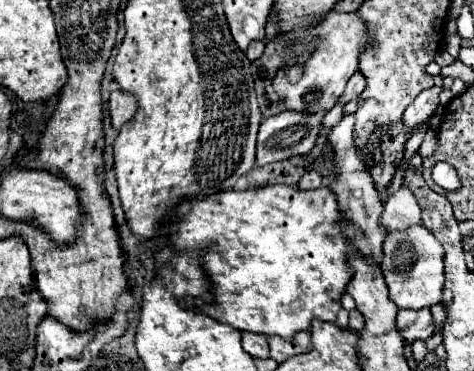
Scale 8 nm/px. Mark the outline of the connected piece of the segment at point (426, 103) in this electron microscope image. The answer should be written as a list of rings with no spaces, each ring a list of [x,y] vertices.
[[[437,86],[429,88],[429,90],[423,90],[423,92],[415,98],[415,102],[405,110],[403,122],[405,122],[407,126],[417,126],[417,124],[429,120],[429,118],[433,116],[433,112],[435,112],[437,104],[439,104],[439,94],[441,94],[441,90],[443,90],[443,88],[437,88]]]

